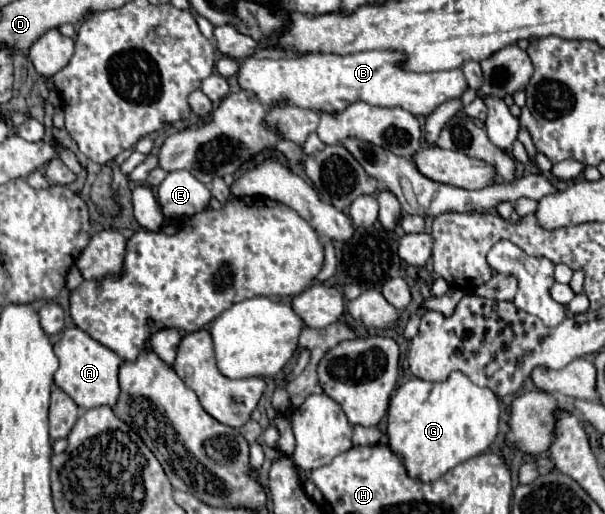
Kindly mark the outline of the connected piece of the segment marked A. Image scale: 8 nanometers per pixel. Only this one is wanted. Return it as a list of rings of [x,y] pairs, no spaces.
[[[68,327],[62,333],[62,339],[54,343],[54,353],[60,359],[60,367],[54,375],[54,383],[66,391],[78,407],[82,409],[92,409],[100,405],[114,405],[120,393],[118,387],[118,367],[120,367],[120,357],[104,347],[102,343],[94,341],[86,331],[78,327]]]

